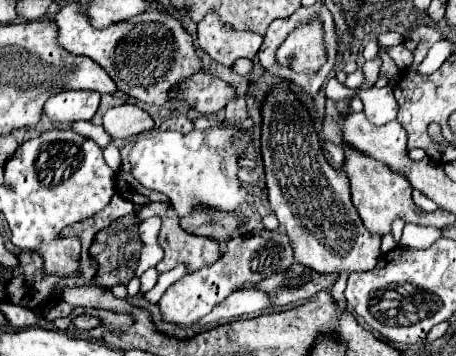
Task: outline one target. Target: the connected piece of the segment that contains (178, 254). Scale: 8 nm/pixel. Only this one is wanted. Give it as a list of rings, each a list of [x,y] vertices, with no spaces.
[[[146,204],[146,206],[142,206],[138,210],[138,214],[136,214],[136,224],[140,224],[140,220],[152,218],[152,216],[160,216],[162,218],[162,230],[160,230],[160,238],[158,240],[160,240],[160,246],[164,248],[164,258],[156,266],[158,272],[172,270],[178,264],[186,264],[188,266],[188,272],[196,272],[196,270],[204,268],[204,264],[214,264],[220,258],[220,252],[222,252],[220,244],[216,244],[216,240],[200,238],[200,236],[194,236],[194,234],[184,232],[180,228],[178,216],[176,216],[176,212],[172,212],[172,206],[170,204]]]

